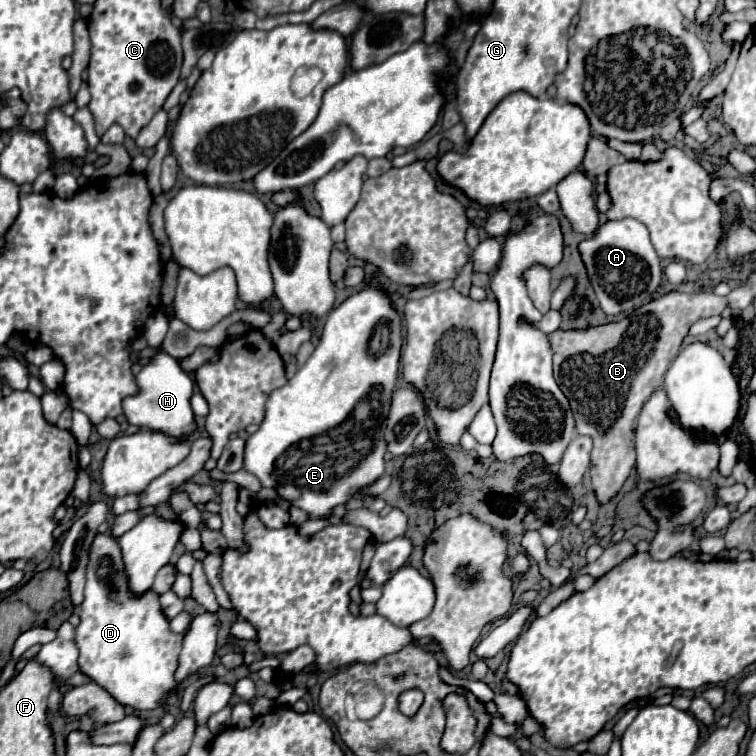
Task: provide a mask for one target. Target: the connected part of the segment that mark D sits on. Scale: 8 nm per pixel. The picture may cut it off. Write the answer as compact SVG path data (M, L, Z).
M96 534L88 562L84 602L80 604L80 624L76 626L76 644L80 648L80 672L94 680L98 686L102 686L120 704L132 706L134 710L154 710L158 706L172 706L178 702L180 684L176 682L174 674L180 664L182 642L184 634L172 632L170 620L160 608L160 594L156 594L154 590L134 594L130 590L128 574L116 538L110 534Z

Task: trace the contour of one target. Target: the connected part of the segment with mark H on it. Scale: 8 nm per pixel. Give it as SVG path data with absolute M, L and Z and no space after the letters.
M158 352L152 358L152 364L144 366L142 372L136 376L136 382L140 386L140 394L130 396L122 402L124 414L130 424L150 430L162 430L170 436L188 436L196 430L194 412L188 402L192 396L192 378L178 366L176 358Z

